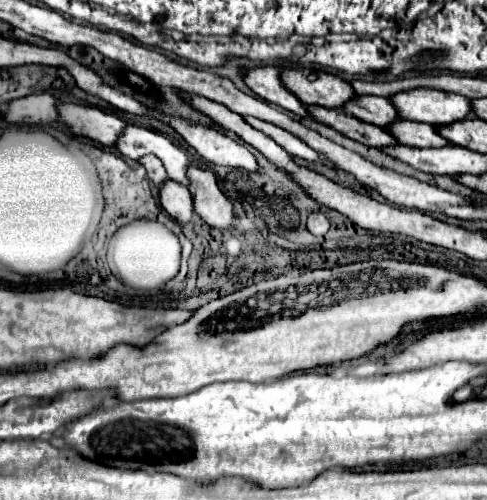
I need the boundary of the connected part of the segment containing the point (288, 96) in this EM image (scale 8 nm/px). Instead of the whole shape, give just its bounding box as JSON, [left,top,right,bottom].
[244,65,310,117]

